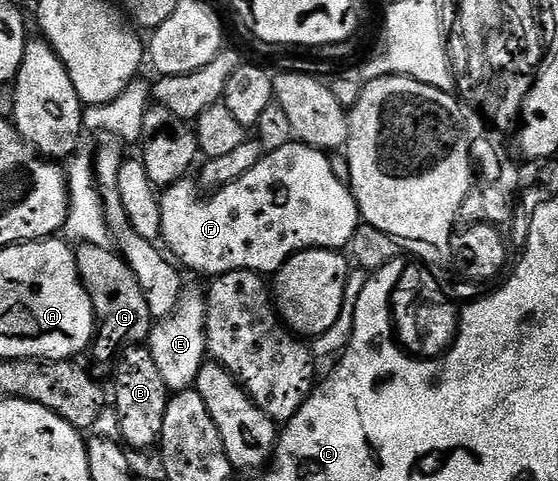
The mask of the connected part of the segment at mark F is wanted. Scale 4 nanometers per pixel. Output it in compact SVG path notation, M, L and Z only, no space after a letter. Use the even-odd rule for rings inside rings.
M291 141L263 154L256 169L248 169L244 177L213 192L209 198L203 197L199 188L190 184L189 178L181 179L179 183L165 188L160 195L161 242L166 243L165 250L171 256L174 254L173 258L187 272L190 270L198 275L217 277L233 271L277 273L298 251L345 248L360 226L358 202L343 176L341 179L334 172L326 155L329 154L325 150L310 147L301 141Z

